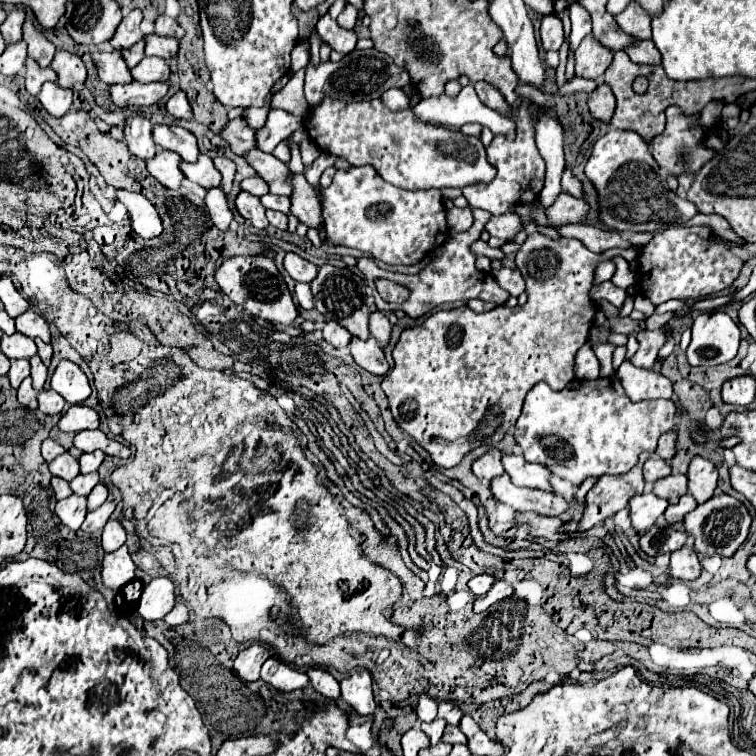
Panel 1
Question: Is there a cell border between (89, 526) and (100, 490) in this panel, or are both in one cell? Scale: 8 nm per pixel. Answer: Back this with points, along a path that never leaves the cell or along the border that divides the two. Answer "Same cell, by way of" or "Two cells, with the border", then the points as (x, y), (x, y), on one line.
Two cells, with the border (88, 510), (94, 511), (95, 509), (98, 509), (101, 505), (103, 505), (103, 503), (105, 503), (106, 500), (110, 498)

